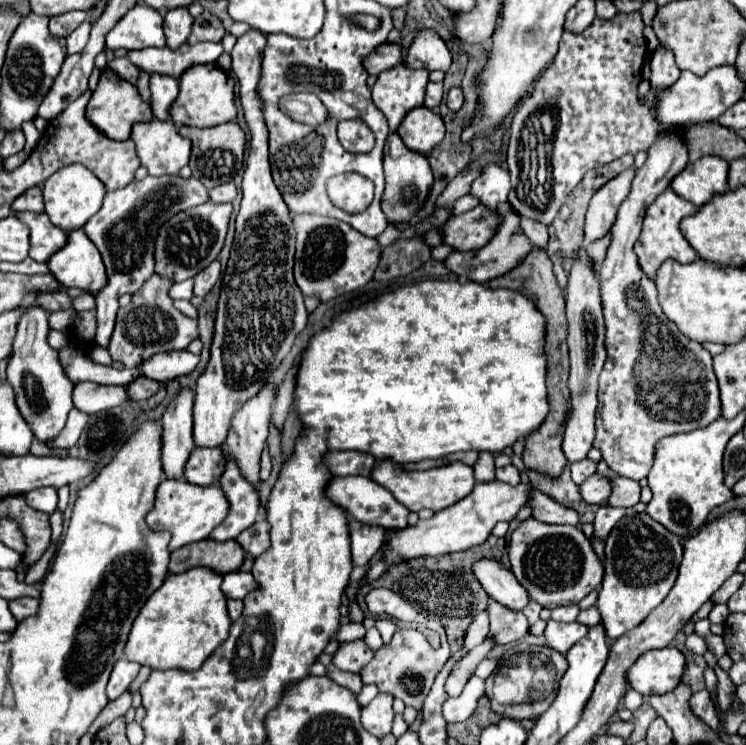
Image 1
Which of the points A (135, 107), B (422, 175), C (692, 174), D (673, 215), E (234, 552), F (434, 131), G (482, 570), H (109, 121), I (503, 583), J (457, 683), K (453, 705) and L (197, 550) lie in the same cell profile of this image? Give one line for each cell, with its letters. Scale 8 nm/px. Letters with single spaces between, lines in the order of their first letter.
A H
B
C
D
E L
F
G I
J
K

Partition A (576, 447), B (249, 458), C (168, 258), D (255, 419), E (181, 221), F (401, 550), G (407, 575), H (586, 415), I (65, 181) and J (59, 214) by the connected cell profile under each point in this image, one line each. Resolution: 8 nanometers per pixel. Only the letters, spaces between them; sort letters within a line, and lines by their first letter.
A H
B D
C E
F
G
I J

